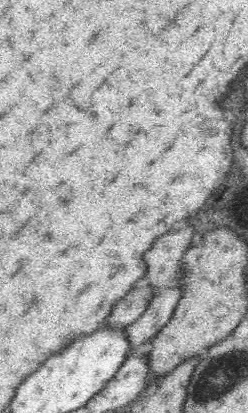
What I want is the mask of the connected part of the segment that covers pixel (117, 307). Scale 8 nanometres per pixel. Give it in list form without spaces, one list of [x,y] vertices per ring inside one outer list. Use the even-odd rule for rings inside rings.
[[[141,283],[137,287],[133,287],[129,293],[115,302],[102,325],[109,329],[123,330],[126,325],[137,321],[141,317],[149,300],[156,293],[146,284]]]

